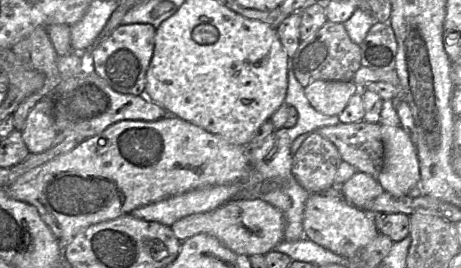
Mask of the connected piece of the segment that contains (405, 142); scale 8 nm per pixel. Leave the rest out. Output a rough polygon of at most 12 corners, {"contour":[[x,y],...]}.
{"contour":[[381,125],[384,192],[408,195],[420,181],[417,152],[400,126]]}

